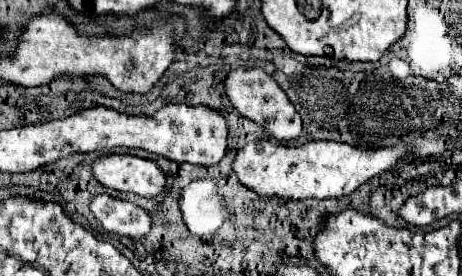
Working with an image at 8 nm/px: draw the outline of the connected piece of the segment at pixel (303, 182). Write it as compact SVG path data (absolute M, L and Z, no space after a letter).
M269 140L249 142L237 150L233 160L233 172L237 180L259 196L279 196L279 198L339 198L351 194L369 178L393 168L409 148L379 148L363 150L343 142L315 140L301 146L281 146Z

